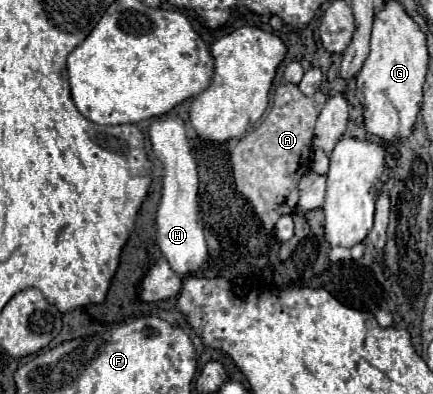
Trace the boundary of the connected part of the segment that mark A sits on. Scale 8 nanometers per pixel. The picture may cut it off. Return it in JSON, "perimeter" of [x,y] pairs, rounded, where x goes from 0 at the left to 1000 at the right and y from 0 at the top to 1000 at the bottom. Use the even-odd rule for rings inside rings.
{"perimeter":[[[677,211],[644,216],[635,226],[630,272],[621,292],[594,327],[557,348],[533,388],[543,475],[575,510],[580,530],[603,556],[621,596],[635,591],[635,566],[654,546],[649,520],[663,510],[667,490],[686,480],[691,454],[709,434],[718,434],[723,322],[751,261],[755,241],[746,231],[732,231],[723,246],[709,246]]]}

